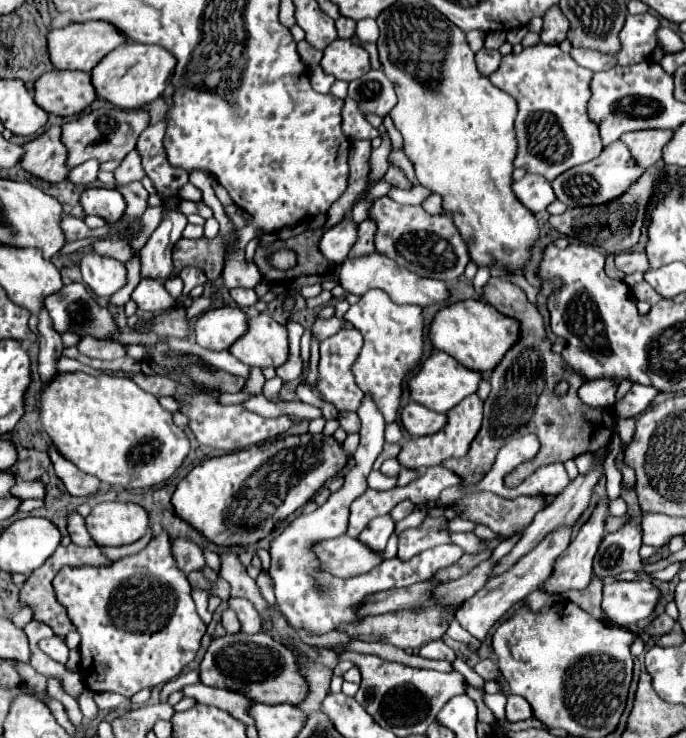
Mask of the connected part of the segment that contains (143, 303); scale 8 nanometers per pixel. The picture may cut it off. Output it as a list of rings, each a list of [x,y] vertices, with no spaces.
[[[142,278],[140,284],[134,288],[130,298],[144,312],[162,312],[174,304],[174,300],[166,292],[164,284],[160,280],[150,280],[150,278]]]

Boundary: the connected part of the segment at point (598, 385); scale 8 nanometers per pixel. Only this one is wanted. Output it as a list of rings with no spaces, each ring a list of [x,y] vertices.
[[[594,378],[592,382],[586,382],[578,394],[588,406],[612,406],[616,400],[616,390],[618,384],[612,382],[612,378]]]

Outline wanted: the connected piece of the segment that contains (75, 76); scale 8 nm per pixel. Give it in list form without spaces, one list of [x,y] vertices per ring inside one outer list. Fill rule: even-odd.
[[[50,70],[34,86],[36,104],[50,114],[74,116],[96,100],[90,72]]]

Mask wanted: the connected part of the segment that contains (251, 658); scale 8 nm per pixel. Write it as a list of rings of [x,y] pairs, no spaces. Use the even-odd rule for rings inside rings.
[[[262,630],[256,634],[236,632],[214,638],[200,662],[200,682],[214,688],[240,690],[262,704],[298,706],[308,696],[308,682],[300,674],[296,654],[288,646],[272,640],[272,636]]]

